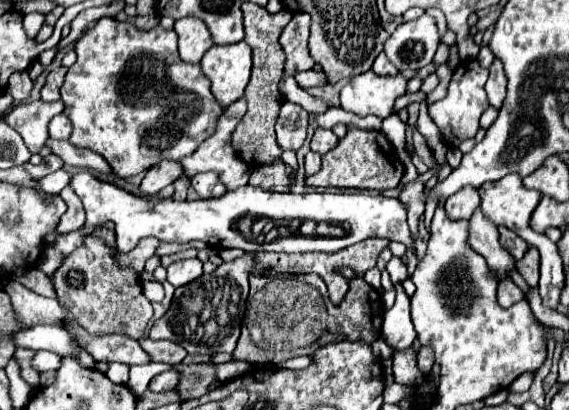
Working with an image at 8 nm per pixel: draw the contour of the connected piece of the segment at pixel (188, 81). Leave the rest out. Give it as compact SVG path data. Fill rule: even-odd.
M102 17L74 43L74 51L78 59L68 69L60 89L66 105L64 113L74 125L68 141L76 147L100 153L110 163L116 177L132 177L148 171L160 159L180 161L194 153L196 147L214 133L216 121L224 113L224 107L218 105L210 91L210 81L202 73L200 63L184 63L178 57L176 33L162 29L160 25L146 31L130 21Z

